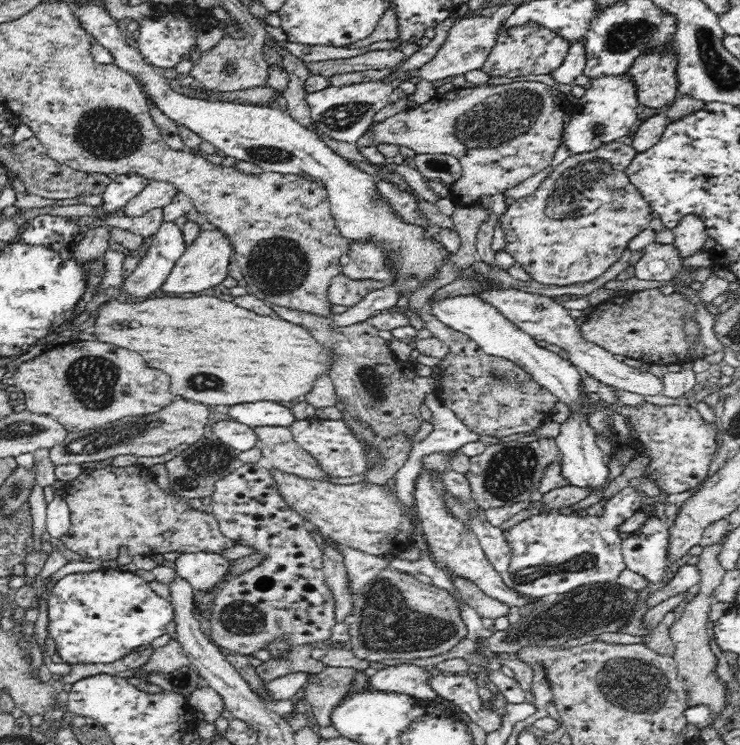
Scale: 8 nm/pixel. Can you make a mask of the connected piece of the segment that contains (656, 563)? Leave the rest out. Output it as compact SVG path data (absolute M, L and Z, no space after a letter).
M658 517L648 519L644 525L630 533L622 542L622 555L626 569L646 578L650 584L664 580L668 560L669 524Z

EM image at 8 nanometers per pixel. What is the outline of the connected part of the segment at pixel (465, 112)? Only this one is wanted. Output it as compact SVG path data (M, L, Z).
M516 81L487 87L455 88L436 94L416 108L406 109L382 122L371 124L356 145L396 144L408 146L415 154L449 154L460 161L462 176L449 186L452 202L458 206L480 206L482 198L502 194L550 166L554 152L563 143L564 115L571 103L560 90L537 81Z

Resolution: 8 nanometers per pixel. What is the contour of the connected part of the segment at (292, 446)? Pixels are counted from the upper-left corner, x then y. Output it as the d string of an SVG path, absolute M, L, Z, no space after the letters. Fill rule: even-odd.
M260 426L253 429L261 445L261 456L268 458L274 469L317 481L330 478L317 459L295 441L290 427Z

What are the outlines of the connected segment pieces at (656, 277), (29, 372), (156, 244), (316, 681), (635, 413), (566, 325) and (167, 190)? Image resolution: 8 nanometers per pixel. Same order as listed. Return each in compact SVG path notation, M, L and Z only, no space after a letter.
M652 242L652 244L648 244L642 251L644 255L636 262L636 266L634 266L635 277L640 279L640 281L658 281L666 285L674 285L676 274L683 268L682 258L679 258L677 255L676 247L672 243L661 244Z
M70 339L64 347L49 347L41 355L22 362L14 373L9 375L14 380L14 389L26 399L26 410L51 417L62 424L68 433L98 428L126 416L152 415L178 399L170 391L170 376L146 366L144 358L136 352L99 341Z
M162 222L156 234L153 234L151 244L146 255L139 259L137 268L133 274L124 278L124 284L120 287L120 297L117 300L124 301L126 298L135 298L135 301L150 298L151 294L157 292L168 279L176 261L184 254L187 244L185 243L180 227L174 222Z
M326 666L318 674L308 674L304 708L316 727L332 725L332 710L350 691L356 673L354 668Z
M644 402L642 406L633 408L632 406L621 406L619 408L620 414L631 421L635 432L639 439L634 442L634 446L638 448L639 453L649 456L650 462L647 466L645 476L650 477L657 486L665 494L678 494L698 486L700 482L707 478L708 466L714 459L714 452L718 450L718 443L716 442L716 429L714 423L706 423L702 419L702 415L698 413L698 409L691 406L654 406Z
M512 288L488 289L478 292L474 296L478 296L482 301L494 306L507 320L510 320L536 341L546 341L548 344L556 345L567 351L569 361L584 375L588 374L611 387L634 392L634 394L642 394L642 396L663 394L661 378L649 371L630 367L622 361L617 361L610 352L586 341L586 338L582 337L580 326L576 324L574 318L570 317L568 310L564 309L562 304L556 302L556 300Z
M160 180L150 181L124 206L126 216L142 216L152 208L164 207L172 202L175 194L179 190L170 182Z

